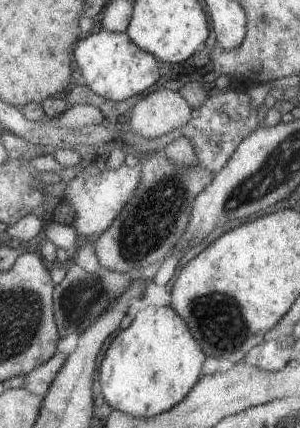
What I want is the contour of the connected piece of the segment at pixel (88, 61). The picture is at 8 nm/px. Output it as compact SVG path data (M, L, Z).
M96 29L76 41L71 55L72 60L82 72L88 89L102 99L111 102L122 101L134 94L146 92L159 77L158 65L160 62L150 53L134 45L125 32Z

